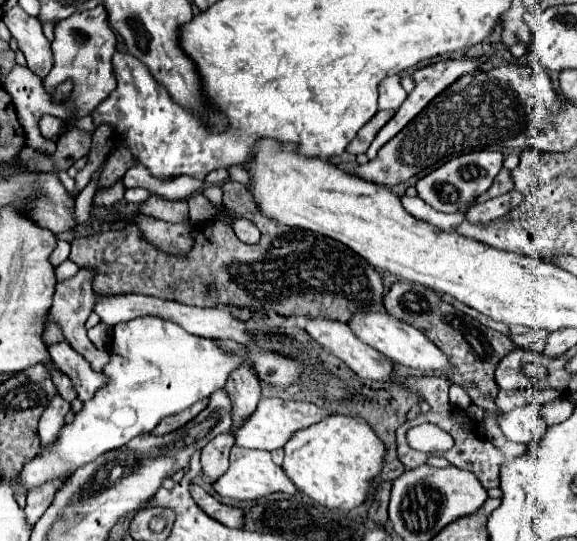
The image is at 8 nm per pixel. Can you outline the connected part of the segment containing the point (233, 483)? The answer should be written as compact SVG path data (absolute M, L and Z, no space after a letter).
M232 447L230 453L230 469L222 475L222 479L218 479L214 483L214 489L228 499L234 501L254 501L254 499L262 499L268 493L288 493L288 495L296 495L298 489L296 485L286 477L284 469L280 465L276 465L270 457L268 451L254 451L254 449L242 449L242 447Z

